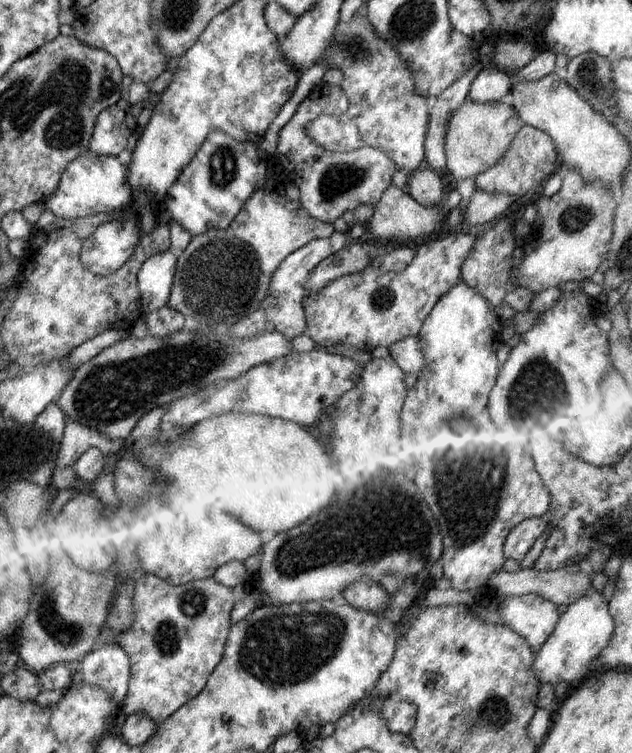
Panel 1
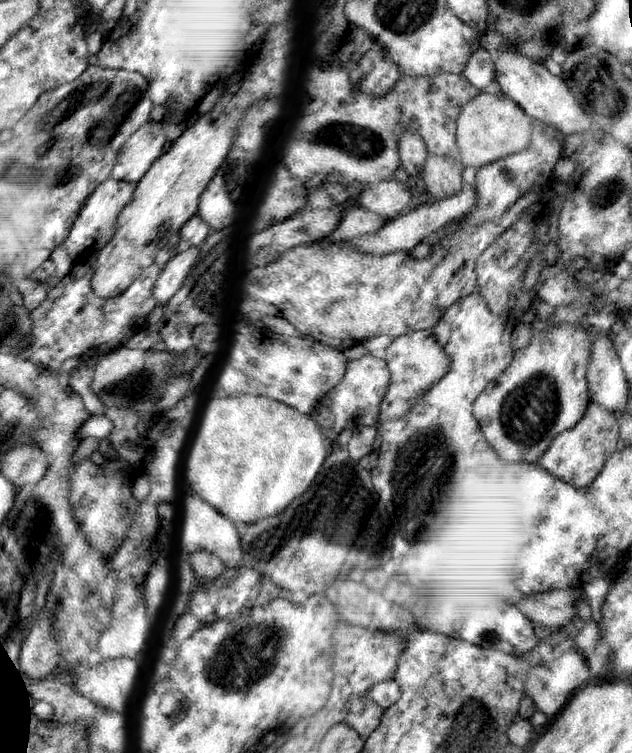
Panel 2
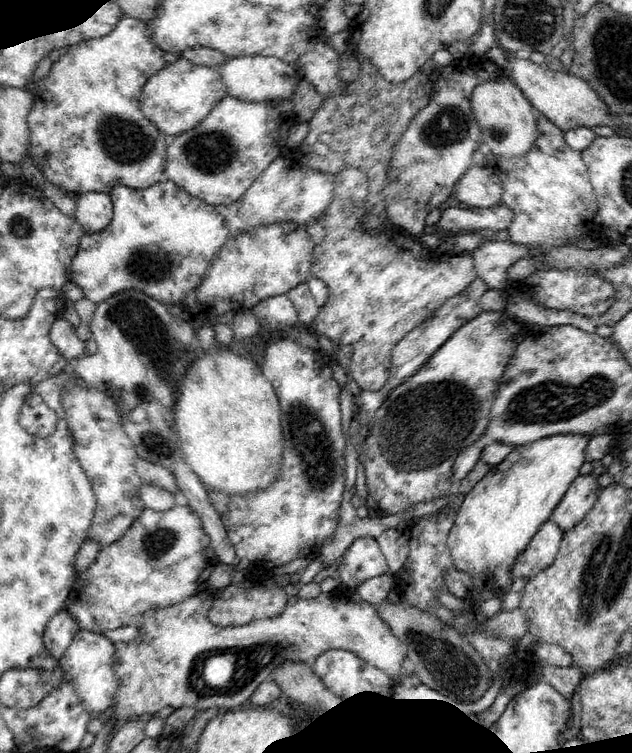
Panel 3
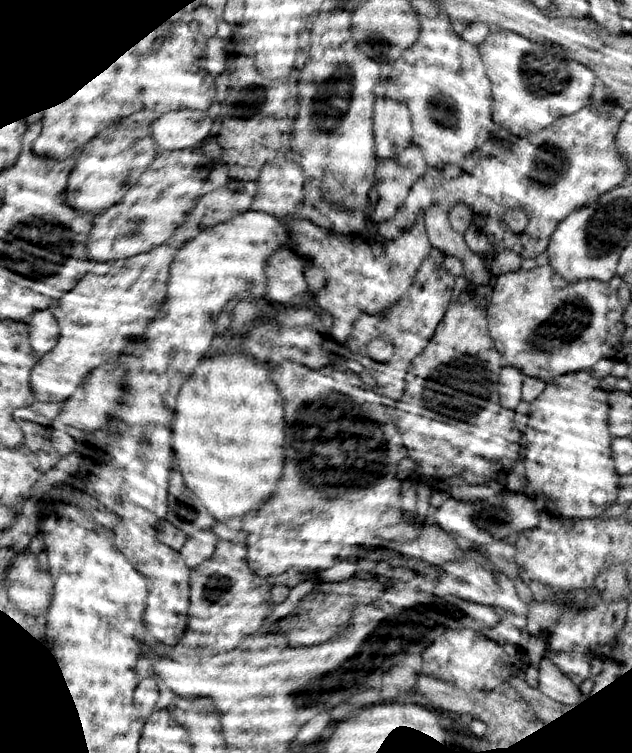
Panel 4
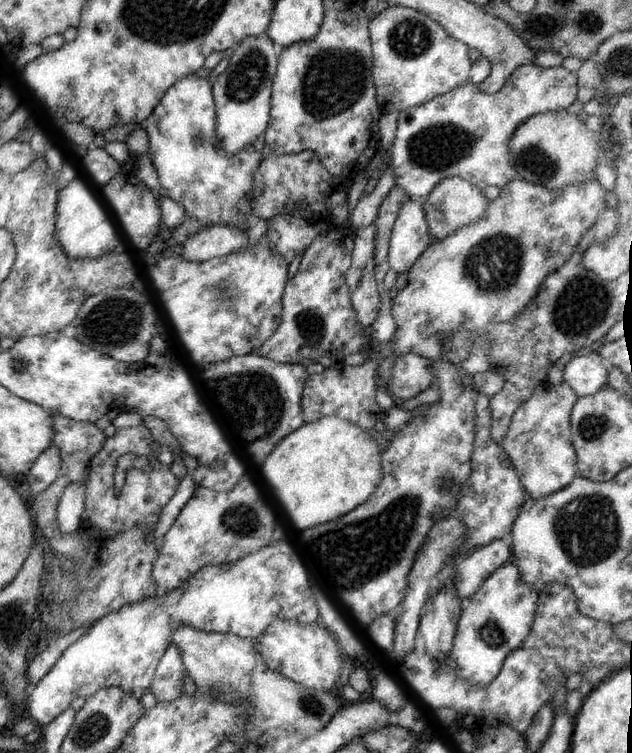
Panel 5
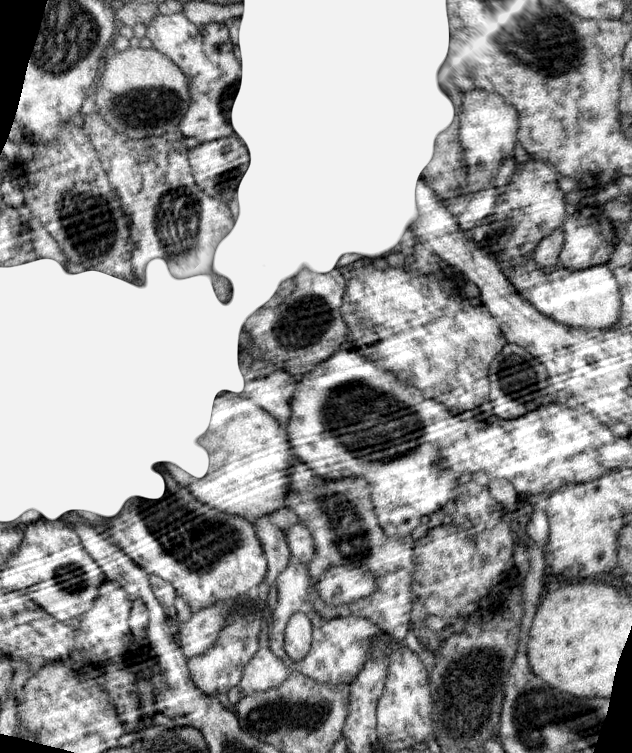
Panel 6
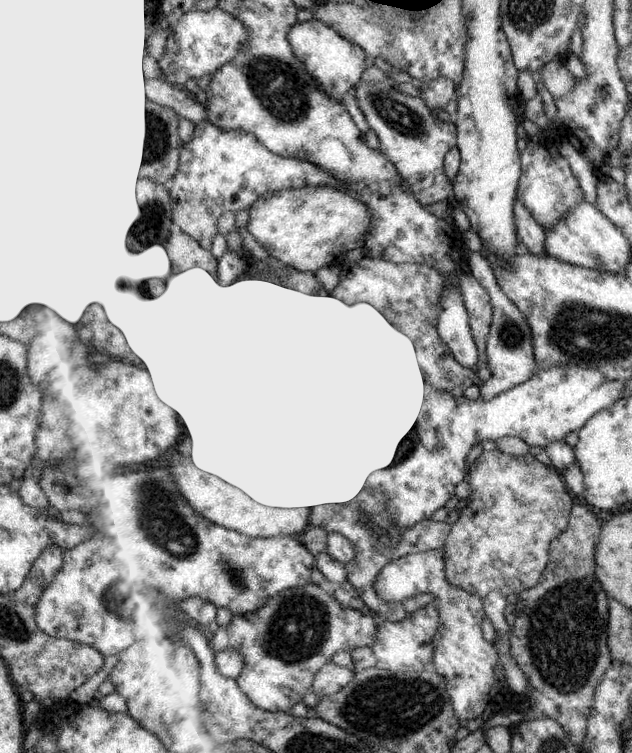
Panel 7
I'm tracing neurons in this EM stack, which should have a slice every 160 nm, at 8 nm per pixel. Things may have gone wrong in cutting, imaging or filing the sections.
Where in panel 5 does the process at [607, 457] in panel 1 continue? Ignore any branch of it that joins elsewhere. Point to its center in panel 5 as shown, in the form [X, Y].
[611, 434]

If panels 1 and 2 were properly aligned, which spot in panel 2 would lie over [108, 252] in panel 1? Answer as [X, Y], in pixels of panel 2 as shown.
[116, 275]

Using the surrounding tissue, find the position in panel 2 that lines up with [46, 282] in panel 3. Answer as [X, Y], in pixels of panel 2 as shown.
[421, 620]

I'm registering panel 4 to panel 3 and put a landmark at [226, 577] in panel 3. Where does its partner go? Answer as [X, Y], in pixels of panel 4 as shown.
[290, 611]

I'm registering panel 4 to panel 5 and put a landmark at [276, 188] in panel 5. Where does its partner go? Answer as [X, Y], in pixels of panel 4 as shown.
[504, 284]

